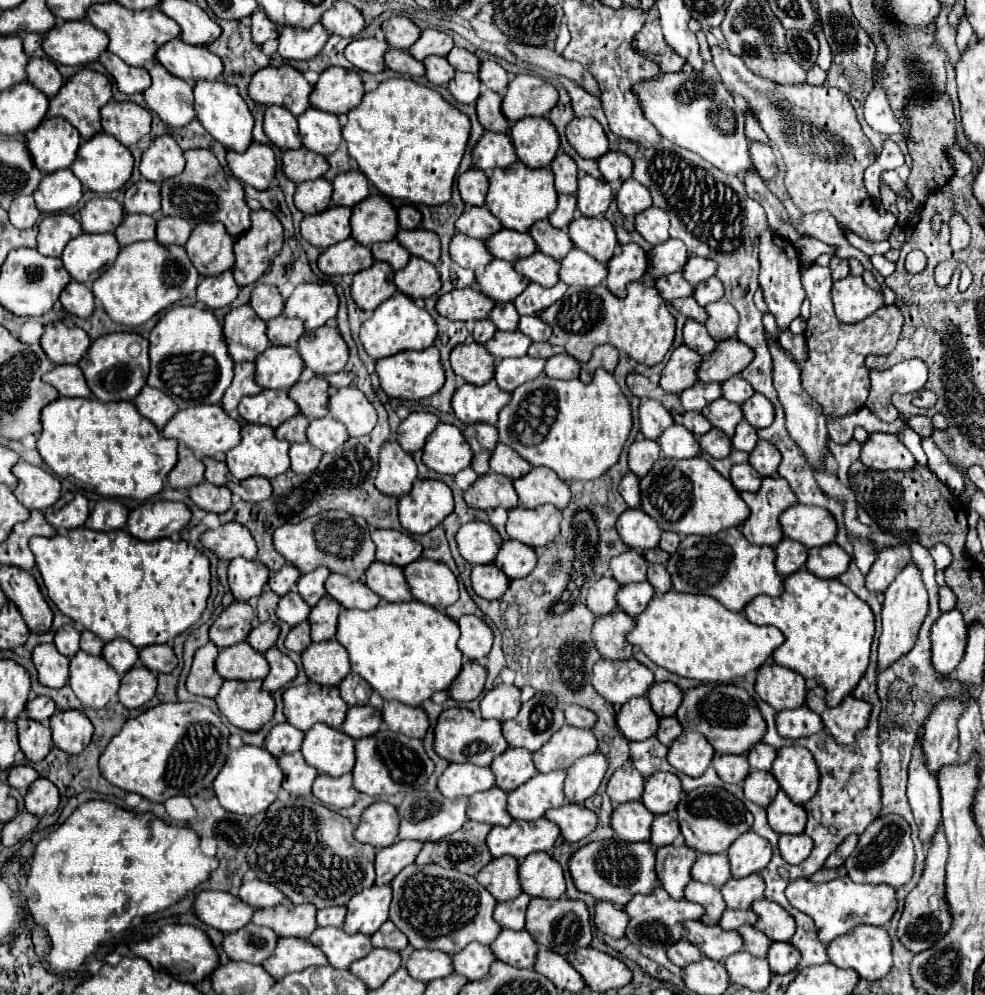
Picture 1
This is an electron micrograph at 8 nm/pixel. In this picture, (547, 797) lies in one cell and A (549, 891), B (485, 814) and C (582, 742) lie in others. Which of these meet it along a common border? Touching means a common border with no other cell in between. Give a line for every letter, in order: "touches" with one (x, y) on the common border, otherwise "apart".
A: apart
B: touches (507, 808)
C: touches (551, 771)

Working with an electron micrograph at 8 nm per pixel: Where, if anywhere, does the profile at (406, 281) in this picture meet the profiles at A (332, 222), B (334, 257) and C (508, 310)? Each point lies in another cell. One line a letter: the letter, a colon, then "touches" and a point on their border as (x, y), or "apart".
A: apart
B: apart
C: apart

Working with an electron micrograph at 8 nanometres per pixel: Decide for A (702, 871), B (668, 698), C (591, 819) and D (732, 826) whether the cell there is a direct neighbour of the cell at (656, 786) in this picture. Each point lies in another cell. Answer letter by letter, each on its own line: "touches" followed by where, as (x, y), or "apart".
A: apart
B: apart
C: apart
D: touches (679, 801)

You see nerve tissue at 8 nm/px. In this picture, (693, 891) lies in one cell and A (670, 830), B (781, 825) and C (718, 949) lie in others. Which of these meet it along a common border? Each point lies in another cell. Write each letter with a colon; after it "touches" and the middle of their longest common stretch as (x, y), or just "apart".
A: apart
B: apart
C: touches (708, 925)

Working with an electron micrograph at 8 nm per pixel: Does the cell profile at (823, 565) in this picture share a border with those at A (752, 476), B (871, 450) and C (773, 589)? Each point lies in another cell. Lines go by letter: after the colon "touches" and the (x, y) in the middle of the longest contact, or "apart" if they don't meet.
A: apart
B: apart
C: apart

